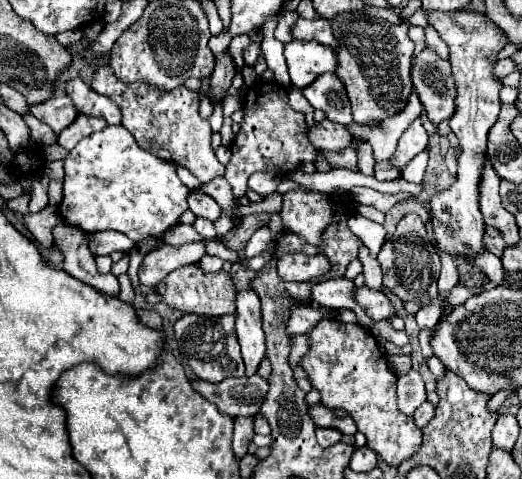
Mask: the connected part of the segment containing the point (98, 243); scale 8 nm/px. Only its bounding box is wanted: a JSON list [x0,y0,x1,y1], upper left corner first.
[89,232,135,256]

